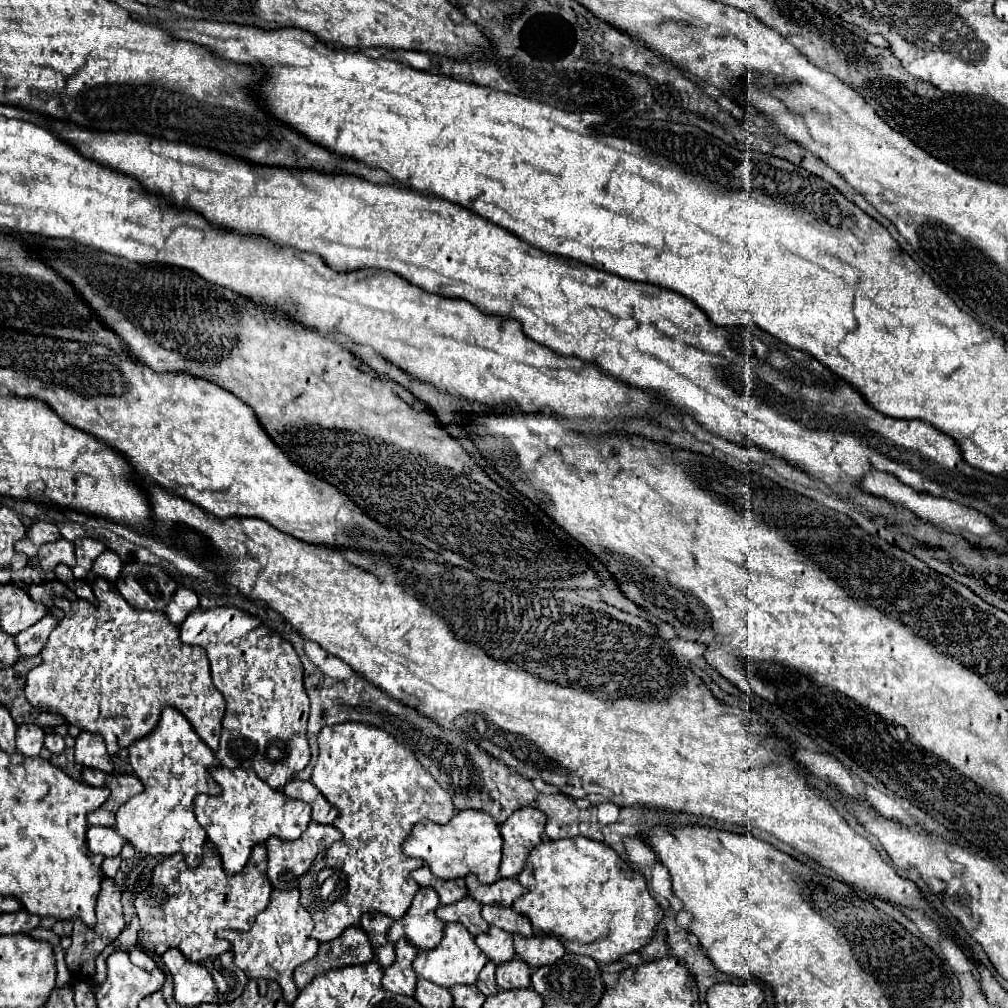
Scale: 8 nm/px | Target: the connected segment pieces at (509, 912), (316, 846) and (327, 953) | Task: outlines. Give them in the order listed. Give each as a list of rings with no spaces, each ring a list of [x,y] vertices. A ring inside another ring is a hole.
[[[485,905],[481,909],[481,915],[483,919],[489,923],[489,925],[495,925],[503,931],[509,931],[509,933],[521,933],[523,937],[531,937],[533,935],[533,929],[531,929],[531,923],[529,919],[525,919],[523,915],[515,913],[511,907],[499,907],[499,905]]]
[[[311,821],[309,827],[303,831],[303,835],[297,841],[281,841],[277,837],[271,837],[265,845],[267,845],[267,855],[269,855],[269,869],[267,869],[267,877],[273,889],[295,889],[299,883],[299,877],[309,869],[309,865],[313,863],[313,859],[323,851],[329,849],[335,841],[341,839],[341,831],[337,831],[333,825],[321,825]]]
[[[349,927],[337,939],[321,943],[319,953],[311,961],[307,961],[295,969],[293,981],[295,981],[297,989],[301,991],[317,975],[323,975],[331,969],[369,963],[369,961],[373,961],[373,957],[375,957],[375,953],[373,953],[367,933],[361,927]]]

